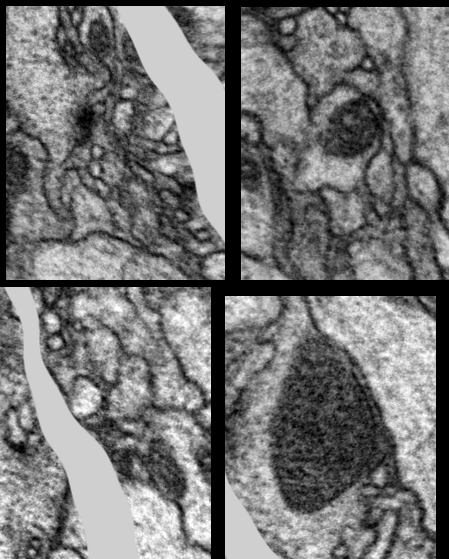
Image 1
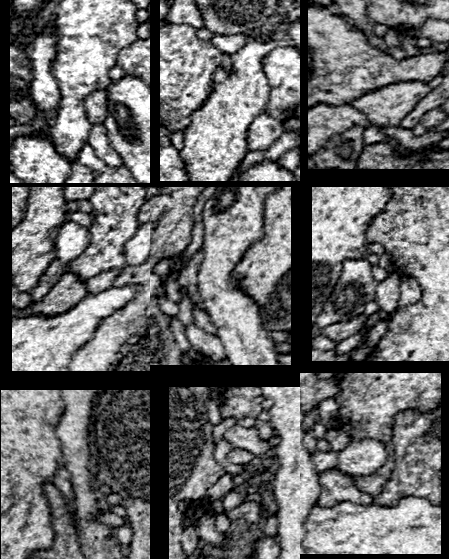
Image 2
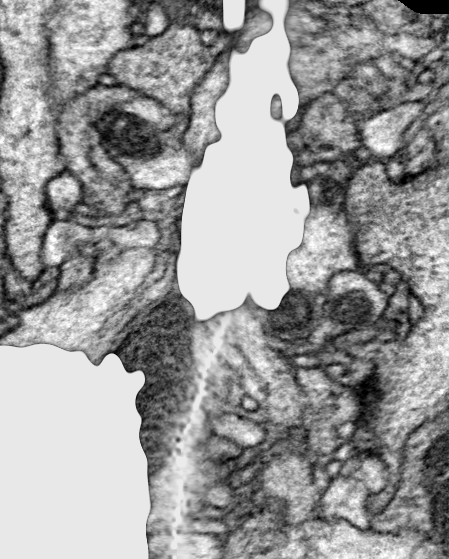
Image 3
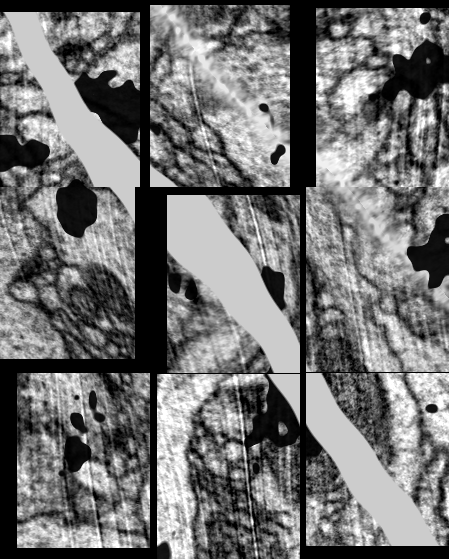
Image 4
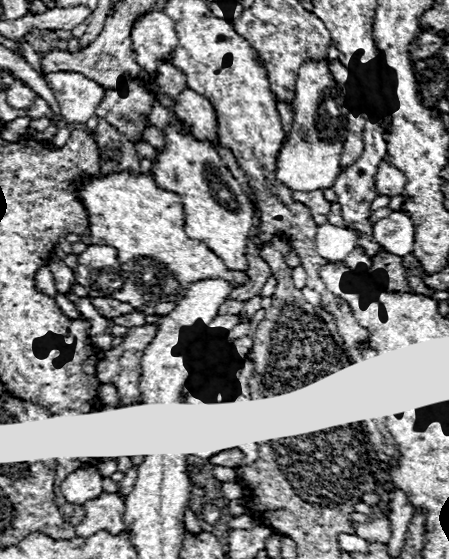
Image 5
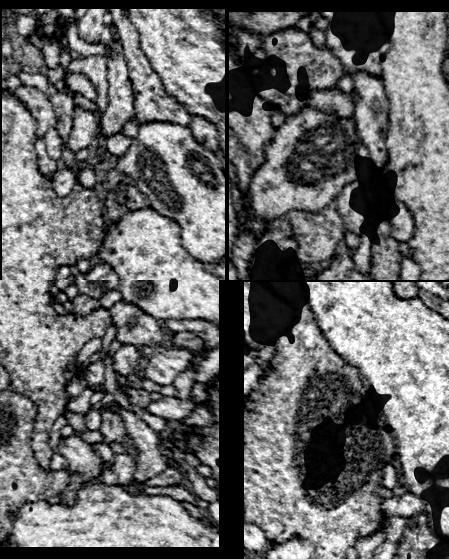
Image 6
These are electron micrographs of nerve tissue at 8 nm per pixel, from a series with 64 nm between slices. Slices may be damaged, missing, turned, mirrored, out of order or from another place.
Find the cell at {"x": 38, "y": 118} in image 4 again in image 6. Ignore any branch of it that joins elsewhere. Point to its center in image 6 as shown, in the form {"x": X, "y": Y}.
{"x": 85, "y": 128}

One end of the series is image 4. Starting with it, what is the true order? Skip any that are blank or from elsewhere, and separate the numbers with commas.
4, 2, 5, 3, 1, 6

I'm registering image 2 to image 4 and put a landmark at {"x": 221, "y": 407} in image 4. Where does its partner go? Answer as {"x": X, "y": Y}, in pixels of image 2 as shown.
{"x": 245, "y": 393}

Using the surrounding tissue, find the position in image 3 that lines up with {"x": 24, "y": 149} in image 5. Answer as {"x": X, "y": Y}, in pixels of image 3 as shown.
{"x": 428, "y": 184}

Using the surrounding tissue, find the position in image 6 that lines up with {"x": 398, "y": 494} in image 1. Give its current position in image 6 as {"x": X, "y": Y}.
{"x": 405, "y": 497}

